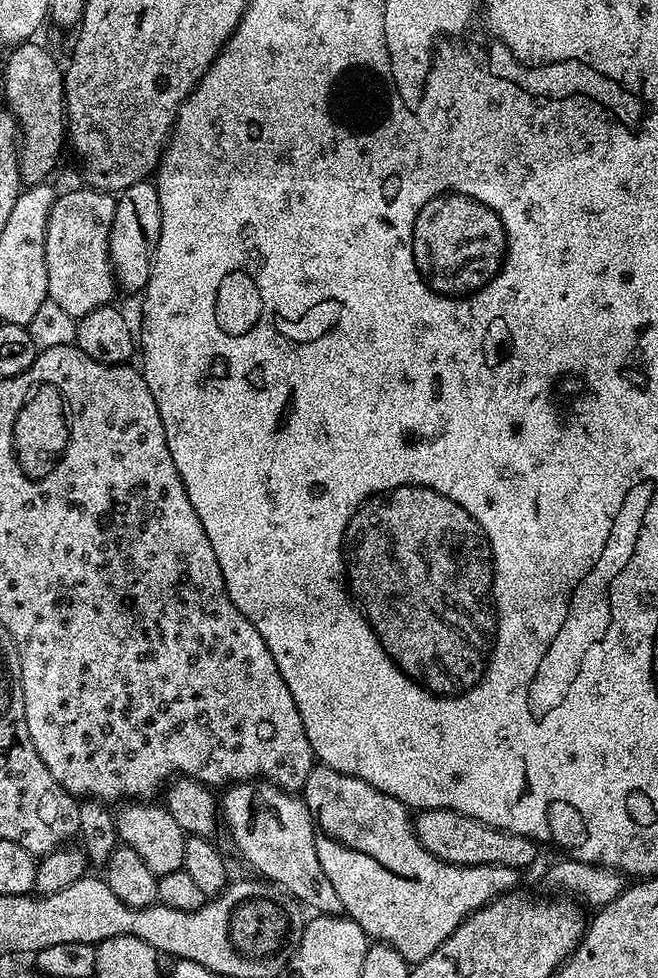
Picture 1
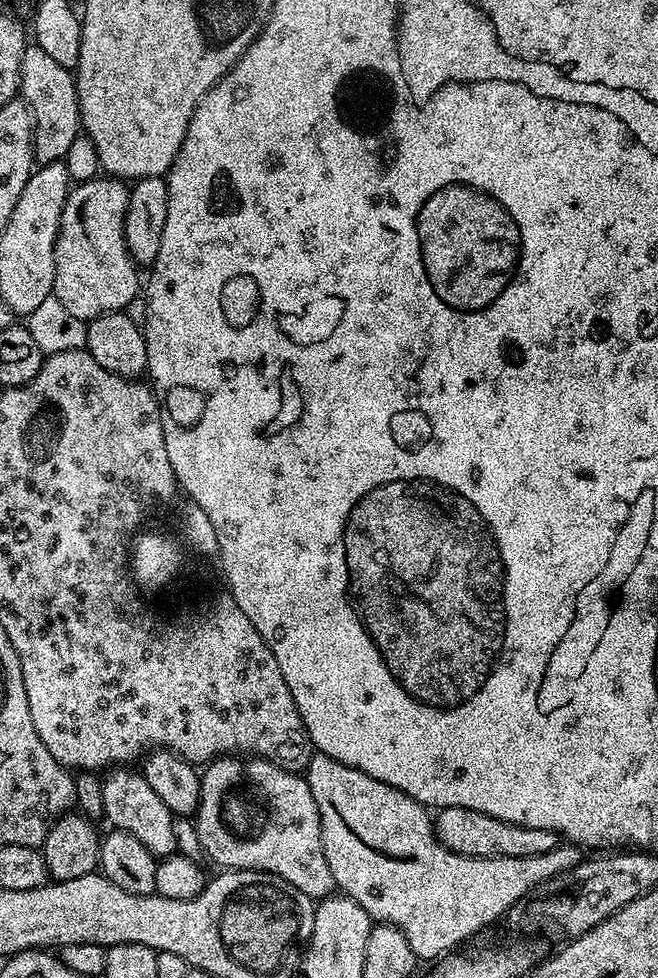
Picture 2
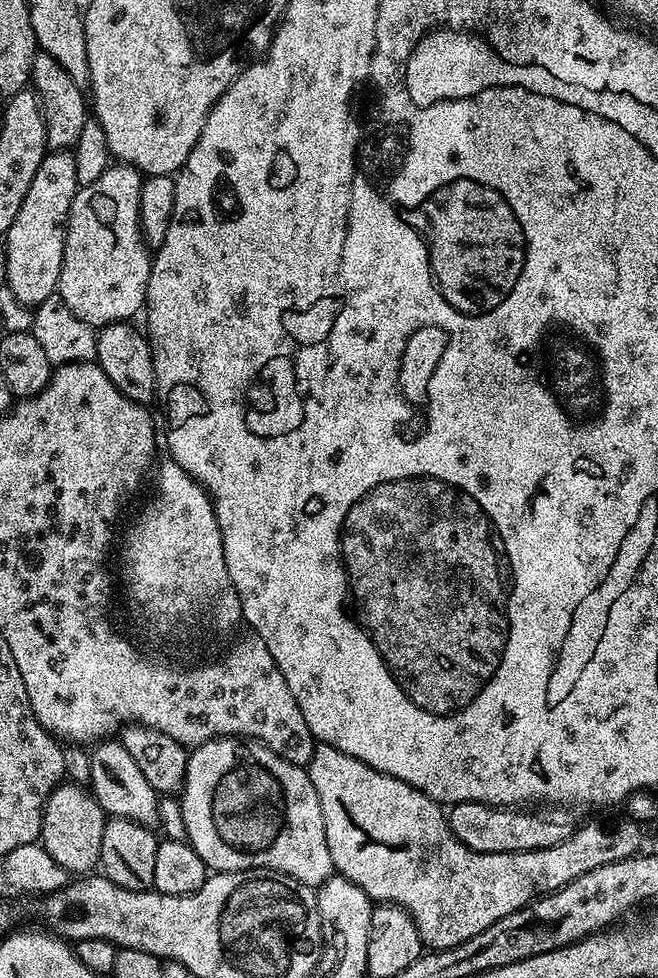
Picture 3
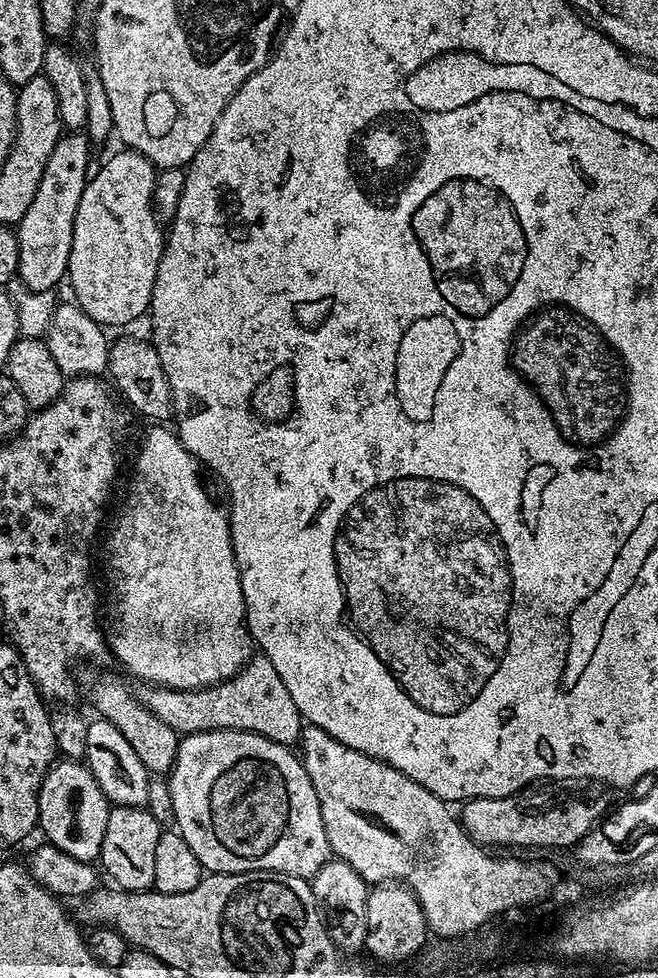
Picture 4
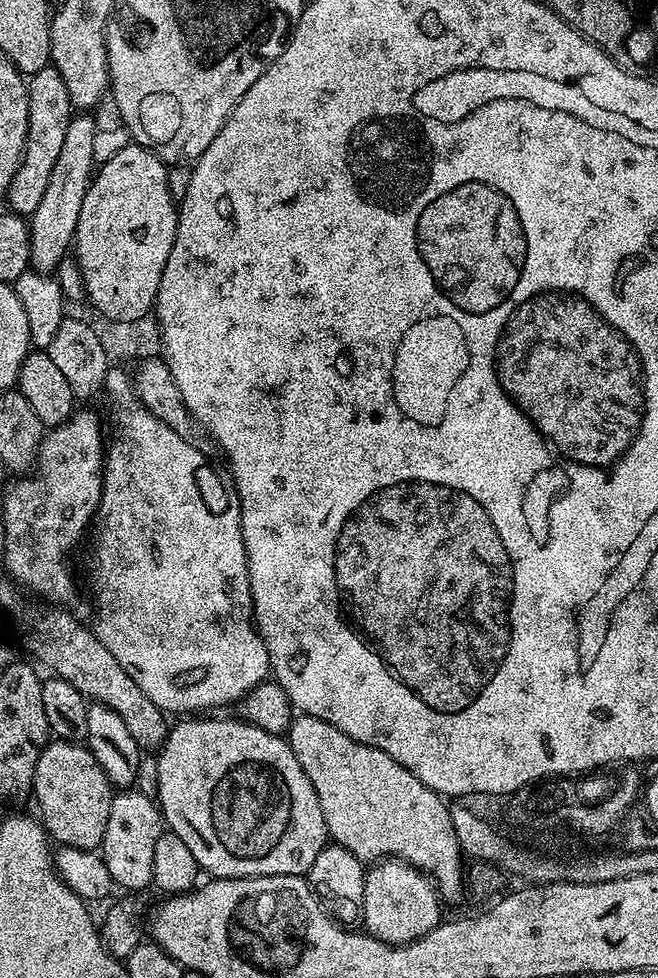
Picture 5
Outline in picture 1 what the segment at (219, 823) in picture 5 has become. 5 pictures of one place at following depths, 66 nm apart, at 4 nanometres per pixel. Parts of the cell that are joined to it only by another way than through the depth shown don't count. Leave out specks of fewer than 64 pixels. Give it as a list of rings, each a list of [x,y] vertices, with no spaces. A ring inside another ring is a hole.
[[[246,780],[231,785],[219,801],[222,824],[228,827],[228,836],[240,856],[253,868],[253,873],[280,885],[285,892],[300,901],[305,909],[319,910],[329,916],[344,912],[338,893],[326,878],[322,862],[318,862],[316,826],[307,803],[299,795],[277,784],[263,780]]]

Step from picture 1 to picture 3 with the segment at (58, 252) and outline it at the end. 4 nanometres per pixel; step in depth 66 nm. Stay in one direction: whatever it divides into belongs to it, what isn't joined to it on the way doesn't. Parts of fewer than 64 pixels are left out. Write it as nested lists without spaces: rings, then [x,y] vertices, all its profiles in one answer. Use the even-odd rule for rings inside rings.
[[[113,163],[109,166],[102,178],[98,178],[98,182],[90,182],[76,189],[76,197],[70,206],[70,214],[68,215],[68,227],[64,229],[64,253],[62,254],[62,270],[60,271],[60,283],[58,285],[58,293],[75,317],[80,318],[82,322],[92,325],[96,330],[104,327],[106,324],[118,324],[121,322],[131,321],[132,315],[136,311],[145,307],[148,299],[148,279],[150,278],[150,270],[152,269],[152,256],[147,244],[144,243],[144,234],[140,231],[140,195],[142,194],[142,186],[144,185],[142,174],[137,168],[132,168],[129,164]]]

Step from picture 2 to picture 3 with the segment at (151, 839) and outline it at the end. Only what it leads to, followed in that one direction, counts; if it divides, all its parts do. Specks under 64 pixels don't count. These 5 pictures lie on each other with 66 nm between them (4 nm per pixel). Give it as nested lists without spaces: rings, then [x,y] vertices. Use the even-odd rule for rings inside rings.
[[[105,738],[95,745],[90,752],[92,783],[90,791],[102,810],[112,818],[126,818],[139,824],[155,825],[159,818],[158,804],[160,796],[146,782],[142,770],[138,770],[130,750],[116,738]]]

